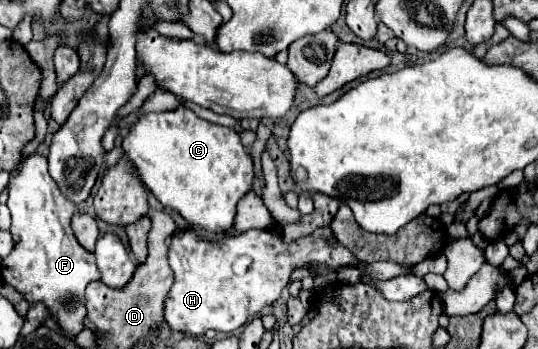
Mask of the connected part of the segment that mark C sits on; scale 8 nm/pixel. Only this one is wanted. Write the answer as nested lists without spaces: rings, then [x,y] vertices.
[[[182,105],[176,111],[140,115],[122,147],[154,197],[210,235],[226,235],[234,225],[238,201],[254,191],[254,161],[238,133],[204,121]]]

